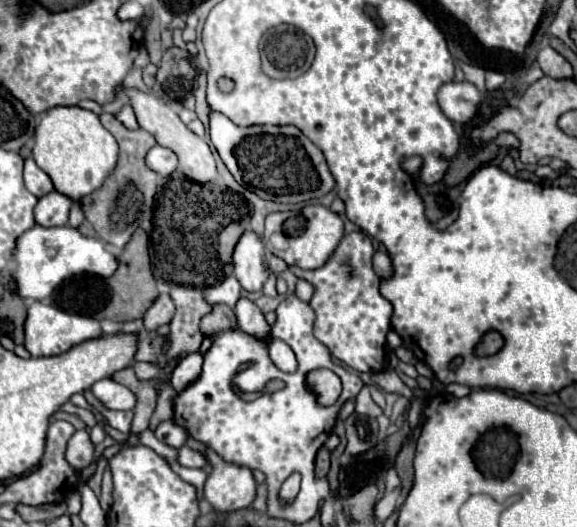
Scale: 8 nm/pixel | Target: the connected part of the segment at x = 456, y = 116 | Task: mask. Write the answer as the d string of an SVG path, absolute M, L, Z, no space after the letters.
M445 83L439 87L437 101L443 113L455 123L469 123L481 103L481 93L473 83Z

